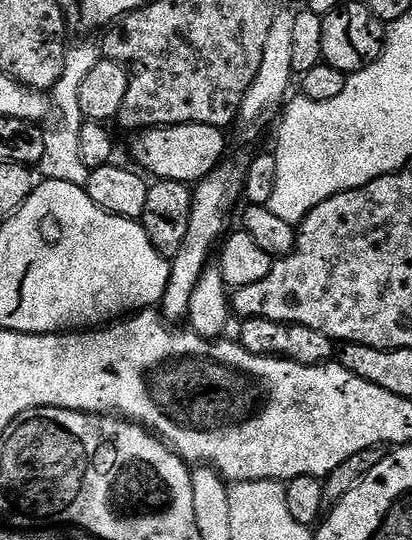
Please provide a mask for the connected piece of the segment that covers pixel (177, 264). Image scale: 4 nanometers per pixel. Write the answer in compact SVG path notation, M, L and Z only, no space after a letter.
M222 165L196 184L191 205L191 225L187 225L187 238L183 241L183 249L179 249L179 253L172 256L167 289L159 304L166 320L181 321L188 316L195 285L199 285L199 277L203 277L206 267L210 266L209 254L212 253L213 246L215 251L226 234L225 218L228 217L233 202L242 198L244 182L245 173L240 166L237 168Z

